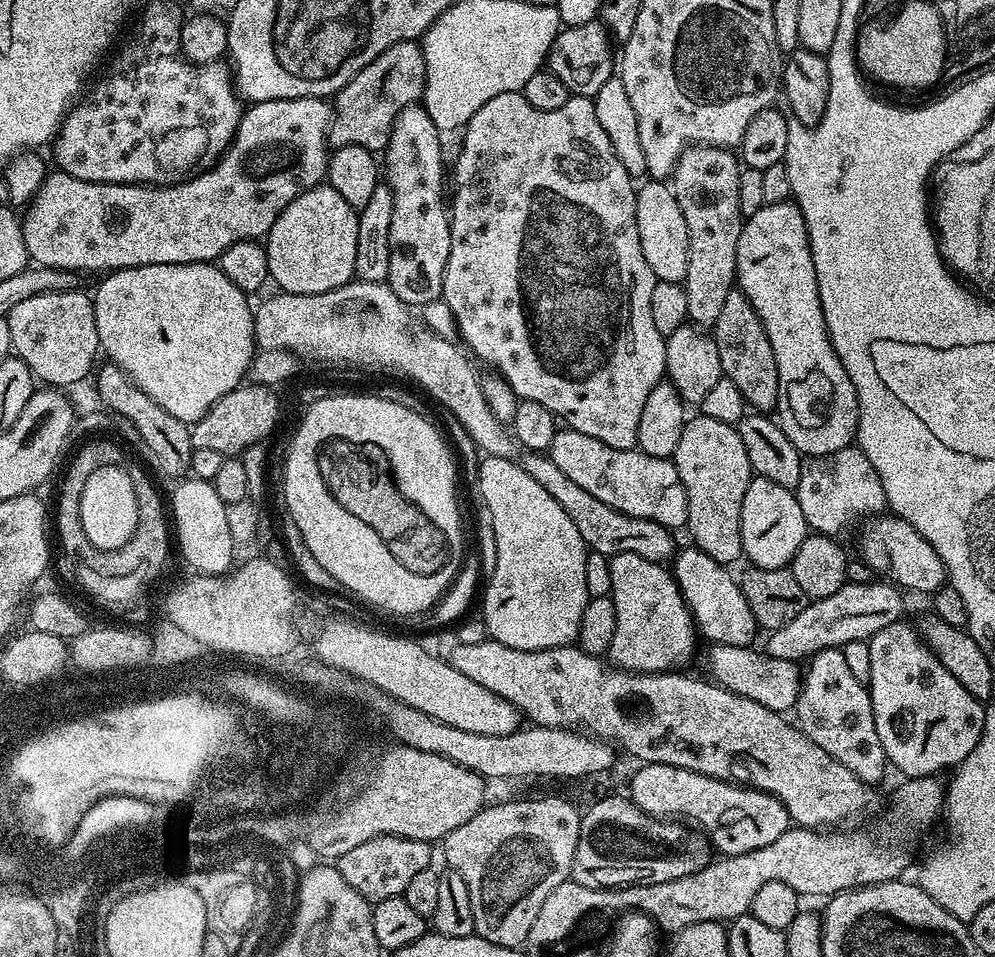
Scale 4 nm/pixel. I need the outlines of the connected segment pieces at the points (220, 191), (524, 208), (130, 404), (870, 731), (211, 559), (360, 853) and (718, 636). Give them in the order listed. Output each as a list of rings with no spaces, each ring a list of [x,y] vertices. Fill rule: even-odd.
[[[318,96],[294,98],[293,100],[262,100],[253,103],[241,116],[240,125],[236,135],[232,137],[232,143],[228,145],[228,149],[220,155],[219,160],[208,166],[212,168],[206,169],[205,172],[197,171],[195,174],[171,184],[155,186],[151,184],[99,184],[98,182],[79,180],[59,170],[49,171],[22,216],[28,259],[33,265],[42,268],[61,268],[77,274],[83,274],[83,272],[107,274],[116,272],[119,268],[137,268],[147,264],[206,264],[219,261],[223,252],[234,242],[239,240],[259,241],[261,238],[267,237],[268,231],[271,230],[278,218],[278,214],[282,214],[282,210],[286,210],[286,206],[290,206],[290,202],[294,202],[294,198],[300,195],[304,189],[314,188],[325,179],[330,155],[328,129],[332,127],[333,115],[334,112],[329,101]]]
[[[523,91],[498,94],[498,98],[490,98],[490,102],[486,102],[486,106],[482,106],[482,110],[468,120],[462,135],[464,141],[456,156],[456,165],[452,170],[450,168],[450,192],[453,192],[448,222],[450,258],[446,258],[442,293],[443,303],[448,303],[456,319],[456,328],[461,336],[459,339],[477,361],[480,359],[500,371],[501,378],[512,387],[516,398],[542,402],[542,406],[546,406],[557,421],[582,434],[590,434],[590,438],[598,438],[598,442],[606,442],[606,446],[635,449],[642,406],[646,406],[650,390],[654,390],[654,386],[666,376],[666,338],[658,326],[654,326],[654,317],[650,315],[650,294],[657,279],[646,262],[646,254],[642,254],[642,242],[638,242],[634,180],[626,174],[626,166],[618,162],[618,154],[614,154],[614,146],[610,146],[606,130],[602,130],[602,125],[598,123],[592,97],[569,95],[558,110],[538,110],[526,102]]]
[[[108,362],[105,365],[100,370],[97,369],[94,378],[103,405],[124,416],[136,428],[162,473],[176,476],[175,478],[183,477],[189,471],[193,450],[191,431],[187,423],[174,418],[172,414],[158,406],[115,364]]]
[[[827,648],[807,661],[794,716],[801,732],[818,742],[830,758],[842,762],[862,783],[876,786],[883,778],[886,757],[882,738],[878,738],[878,726],[874,726],[872,693],[854,678],[841,649]]]
[[[186,478],[179,481],[170,496],[170,514],[176,544],[185,560],[201,575],[225,575],[235,561],[232,536],[228,527],[227,505],[218,497],[211,481]]]
[[[375,836],[369,841],[354,846],[354,850],[346,850],[334,860],[334,867],[340,872],[351,888],[356,890],[364,900],[375,902],[403,896],[406,886],[410,884],[414,874],[429,867],[432,852],[429,841],[402,838],[401,836]]]
[[[695,546],[681,547],[675,553],[670,564],[672,577],[680,587],[680,596],[692,611],[692,622],[701,637],[704,636],[712,644],[725,644],[747,648],[753,643],[752,635],[758,632],[754,614],[750,612],[750,602],[740,589],[739,579],[731,576],[729,569],[723,564],[714,562],[710,554]],[[684,548],[684,549],[683,549]]]

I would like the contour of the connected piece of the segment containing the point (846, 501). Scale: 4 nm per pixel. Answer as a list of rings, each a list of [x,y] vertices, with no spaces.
[[[859,446],[834,450],[834,454],[807,457],[802,463],[802,474],[794,491],[798,506],[802,506],[802,518],[806,518],[809,529],[833,538],[846,531],[856,516],[872,518],[888,508],[882,478],[878,478],[878,470],[874,470],[870,458],[862,454]]]

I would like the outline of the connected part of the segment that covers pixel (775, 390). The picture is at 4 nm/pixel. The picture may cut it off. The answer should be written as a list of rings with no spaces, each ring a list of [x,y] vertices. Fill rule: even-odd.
[[[733,288],[726,296],[725,305],[718,314],[718,322],[712,327],[712,337],[718,346],[723,377],[734,382],[745,403],[760,414],[775,411],[779,405],[780,383],[774,350],[770,346],[770,340],[757,312],[738,288]]]

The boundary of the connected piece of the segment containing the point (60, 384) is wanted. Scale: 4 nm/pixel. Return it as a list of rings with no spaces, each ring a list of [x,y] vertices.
[[[80,291],[34,294],[34,298],[18,302],[6,317],[13,353],[26,362],[37,381],[45,380],[45,385],[56,390],[67,389],[74,382],[88,378],[96,352],[98,356],[101,351],[93,297]]]

